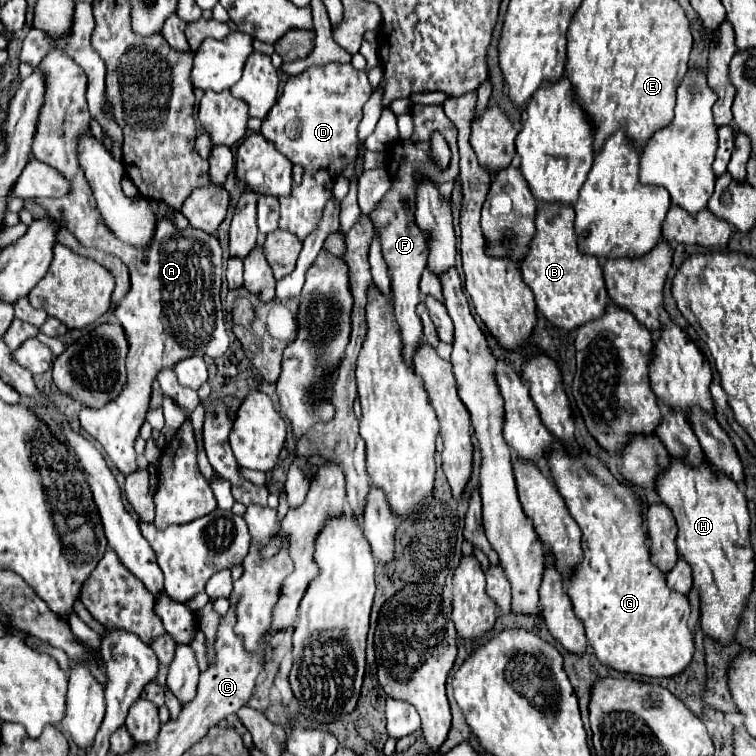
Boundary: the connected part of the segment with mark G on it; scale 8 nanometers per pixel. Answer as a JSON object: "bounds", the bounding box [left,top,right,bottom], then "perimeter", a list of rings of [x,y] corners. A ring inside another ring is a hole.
{"bounds":[547,441,695,679],"perimeter":[[[555,441],[547,457],[555,485],[583,533],[585,559],[573,573],[567,595],[597,659],[605,667],[631,675],[657,679],[681,675],[695,653],[693,633],[687,627],[691,607],[685,595],[667,587],[665,575],[649,559],[637,495],[589,453],[579,453],[573,459]]]}

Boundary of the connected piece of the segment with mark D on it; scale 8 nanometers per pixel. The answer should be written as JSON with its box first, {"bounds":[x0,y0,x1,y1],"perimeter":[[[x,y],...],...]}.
{"bounds":[261,63,373,241],"perimeter":[[[331,63],[325,67],[309,67],[301,75],[289,77],[283,95],[277,99],[261,127],[263,137],[275,143],[277,151],[305,169],[301,185],[295,185],[291,195],[279,197],[279,229],[305,241],[307,235],[319,227],[325,203],[333,197],[333,191],[325,185],[335,183],[337,175],[341,175],[357,157],[357,127],[363,117],[363,105],[371,93],[373,89],[369,87],[367,73],[357,71],[351,65]]]}

